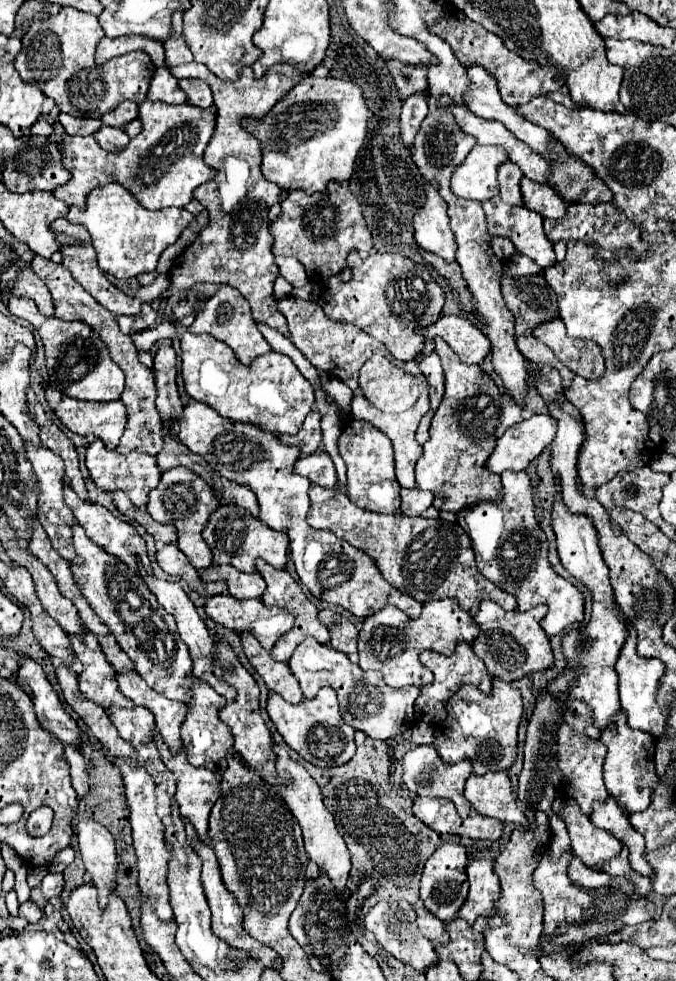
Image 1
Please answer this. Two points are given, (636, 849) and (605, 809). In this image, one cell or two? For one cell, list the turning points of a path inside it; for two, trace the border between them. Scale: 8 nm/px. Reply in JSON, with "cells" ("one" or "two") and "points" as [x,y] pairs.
{"cells":"one","points":[[617,823]]}

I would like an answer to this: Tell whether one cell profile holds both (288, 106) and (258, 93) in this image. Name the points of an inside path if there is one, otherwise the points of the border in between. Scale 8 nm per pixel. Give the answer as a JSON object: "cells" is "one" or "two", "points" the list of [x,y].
{"cells":"two","points":[[249,132],[243,125],[247,119],[264,119],[267,113],[285,95],[288,95],[289,91],[297,83],[306,79],[310,74]]}

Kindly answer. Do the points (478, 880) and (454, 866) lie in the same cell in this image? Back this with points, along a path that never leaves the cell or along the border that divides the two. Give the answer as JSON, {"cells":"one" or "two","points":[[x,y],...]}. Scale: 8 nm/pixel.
{"cells":"two","points":[[458,916],[459,909],[461,909],[461,907],[465,904],[469,892],[469,882],[466,874],[466,868],[469,862],[469,858]]}

